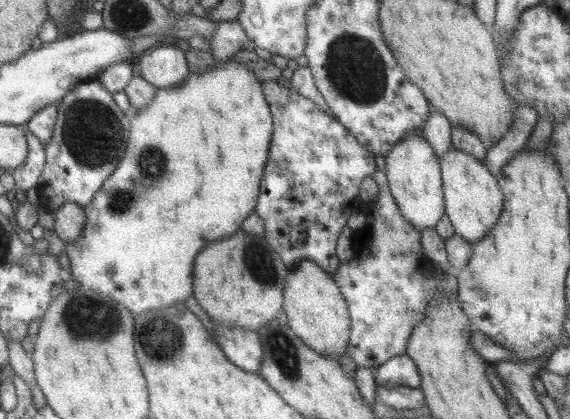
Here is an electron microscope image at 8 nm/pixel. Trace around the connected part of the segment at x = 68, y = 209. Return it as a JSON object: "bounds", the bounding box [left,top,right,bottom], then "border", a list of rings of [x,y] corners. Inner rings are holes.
{"bounds":[53,202,85,242],"border":[[[64,202],[53,212],[54,232],[62,242],[74,241],[85,225],[85,208],[74,202]]]}

